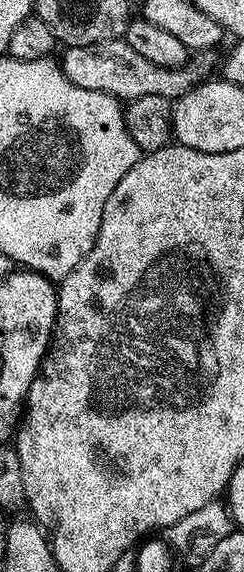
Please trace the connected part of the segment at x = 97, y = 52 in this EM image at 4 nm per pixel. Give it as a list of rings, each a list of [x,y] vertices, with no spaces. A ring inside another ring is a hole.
[[[123,40],[99,42],[97,46],[69,46],[63,52],[63,72],[78,88],[101,90],[113,94],[118,100],[131,100],[142,96],[162,96],[175,100],[181,98],[198,82],[192,68],[167,70],[158,64],[150,64],[150,60],[138,56],[138,52],[134,52],[134,48],[130,48],[130,44]]]

